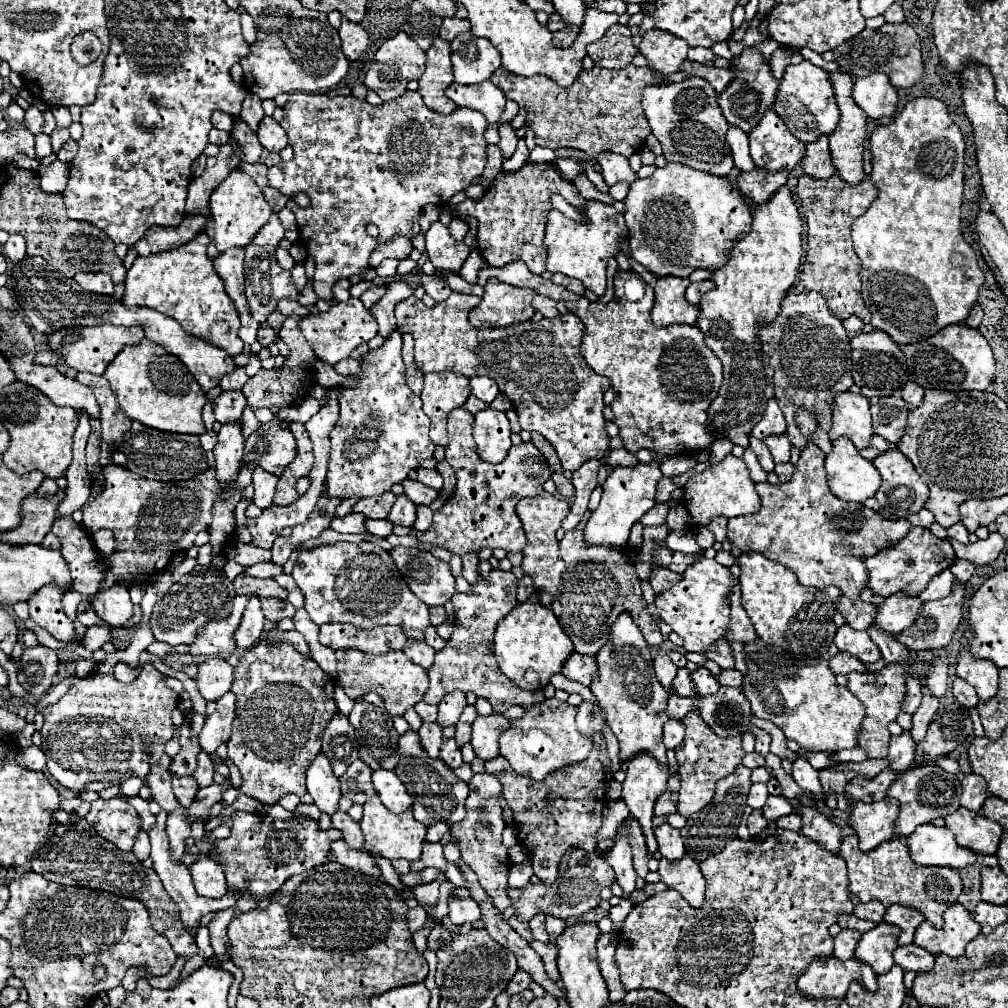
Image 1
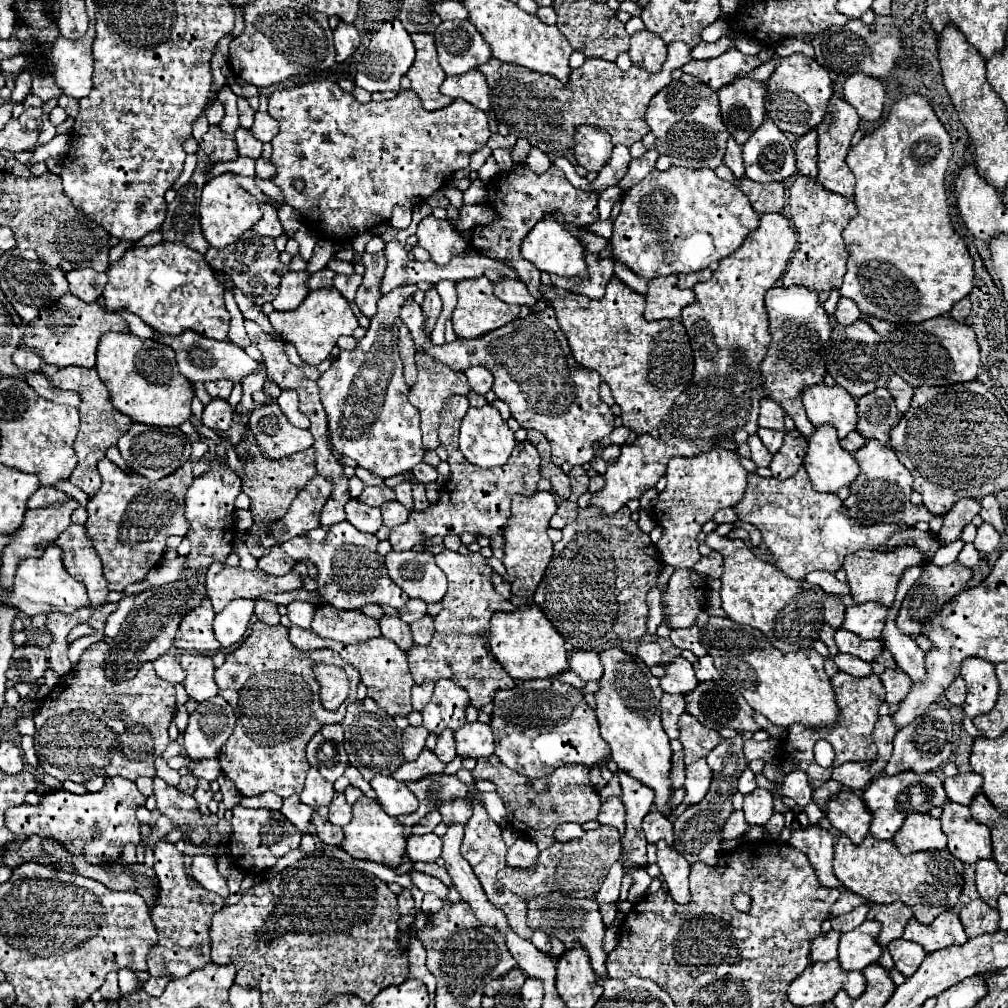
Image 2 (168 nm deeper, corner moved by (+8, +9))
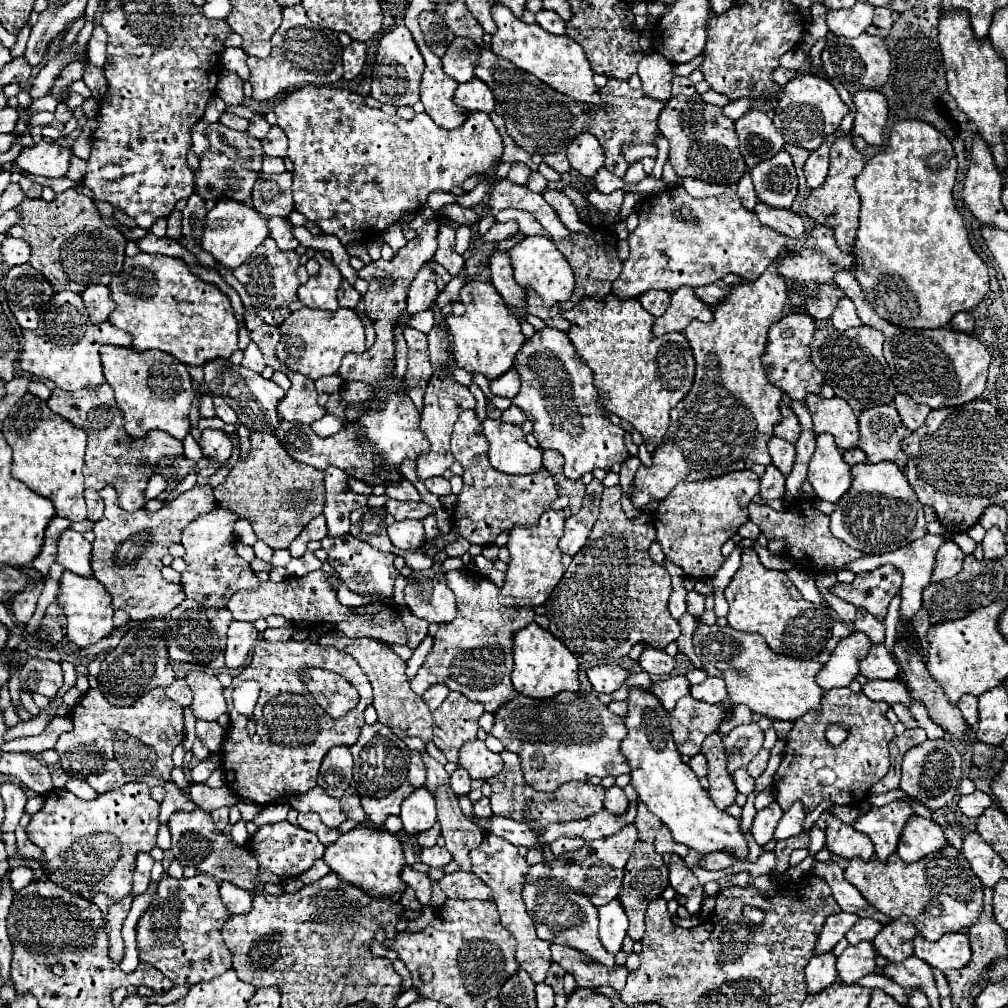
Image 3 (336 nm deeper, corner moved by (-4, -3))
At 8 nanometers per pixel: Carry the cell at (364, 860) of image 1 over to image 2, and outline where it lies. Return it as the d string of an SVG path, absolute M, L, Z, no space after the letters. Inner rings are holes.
M313 813L311 821L313 821L313 825L317 827L317 835L319 835L319 839L321 839L323 843L339 847L339 841L343 841L343 829L341 829L341 827L331 825L327 819L321 819L317 813Z

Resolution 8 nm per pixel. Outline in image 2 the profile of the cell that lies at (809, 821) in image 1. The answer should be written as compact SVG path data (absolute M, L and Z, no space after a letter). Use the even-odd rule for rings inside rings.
M809 825L807 829L791 829L789 845L801 849L817 871L821 885L841 887L833 873L833 835L821 825Z

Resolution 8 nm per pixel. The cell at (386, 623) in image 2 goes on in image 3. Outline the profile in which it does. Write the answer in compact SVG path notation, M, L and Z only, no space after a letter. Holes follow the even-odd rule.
M311 571L305 577L287 577L281 583L261 583L257 591L237 591L229 599L229 611L237 621L257 621L267 619L269 615L283 615L287 621L299 627L311 627L319 623L333 623L345 637L373 637L389 645L407 645L405 625L401 621L399 609L383 609L375 615L371 613L353 613L353 609L337 601L337 591L329 583L325 571Z

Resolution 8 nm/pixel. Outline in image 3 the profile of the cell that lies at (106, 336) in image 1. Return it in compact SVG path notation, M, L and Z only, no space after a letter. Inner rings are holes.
M57 291L47 309L41 311L41 321L35 331L23 331L23 347L17 357L21 369L35 377L51 379L59 389L77 391L83 387L93 387L105 383L99 347L101 345L131 345L131 335L117 329L109 321L93 325L87 319L85 305L79 293Z

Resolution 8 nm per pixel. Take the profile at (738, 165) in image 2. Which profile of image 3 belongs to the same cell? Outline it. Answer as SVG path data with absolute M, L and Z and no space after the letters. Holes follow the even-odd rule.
M745 171L745 175L741 177L741 181L739 181L739 185L737 185L737 195L739 195L739 199L741 199L741 205L745 207L745 209L755 209L755 205L757 205L757 195L755 195L755 189L753 189L753 181L751 181L751 177L749 177L749 171Z

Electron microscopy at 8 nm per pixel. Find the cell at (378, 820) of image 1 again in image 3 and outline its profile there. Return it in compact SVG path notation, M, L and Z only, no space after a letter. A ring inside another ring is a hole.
M357 827L349 833L343 833L333 845L327 847L323 861L331 867L333 873L337 873L341 881L355 885L375 897L391 897L393 893L401 893L407 887L399 877L401 869L405 867L401 843L387 831Z

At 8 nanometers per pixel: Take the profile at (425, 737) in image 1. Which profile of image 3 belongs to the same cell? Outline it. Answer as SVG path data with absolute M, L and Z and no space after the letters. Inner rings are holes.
M411 753L411 763L409 763L409 773L407 773L407 783L413 787L423 787L425 785L425 767L419 757L419 753Z

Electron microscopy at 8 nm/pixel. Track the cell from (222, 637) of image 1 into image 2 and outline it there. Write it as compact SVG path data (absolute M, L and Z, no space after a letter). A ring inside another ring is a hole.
M205 599L201 607L187 613L179 625L179 631L175 635L175 647L181 649L193 649L197 653L205 651L219 651L221 643L213 635L213 607L211 601Z

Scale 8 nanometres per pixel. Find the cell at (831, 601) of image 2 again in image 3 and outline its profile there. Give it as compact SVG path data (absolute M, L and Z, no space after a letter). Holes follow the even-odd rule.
M835 623L835 627L833 627L833 633L831 633L831 639L829 639L829 643L827 643L827 651L829 651L829 653L833 653L835 645L837 645L841 639L845 639L847 635L851 635L849 627L845 627L843 623Z

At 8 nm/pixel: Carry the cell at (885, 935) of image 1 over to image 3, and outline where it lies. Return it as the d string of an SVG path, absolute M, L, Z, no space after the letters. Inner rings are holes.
M869 941L849 945L837 957L837 973L845 983L857 983L861 977L875 971L875 949Z

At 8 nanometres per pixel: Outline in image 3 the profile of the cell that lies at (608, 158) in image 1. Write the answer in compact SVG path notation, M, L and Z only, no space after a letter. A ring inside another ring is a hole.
M579 133L567 149L567 159L571 169L579 171L585 177L593 177L599 167L605 163L605 153L603 147L599 145L597 137L589 133Z

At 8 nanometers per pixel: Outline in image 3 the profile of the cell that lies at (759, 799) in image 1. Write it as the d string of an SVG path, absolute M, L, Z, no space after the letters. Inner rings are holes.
M737 769L733 775L733 783L737 785L737 791L739 793L743 793L743 795L749 795L751 791L753 791L753 787L755 787L755 781L753 781L753 777L745 771L745 769Z

